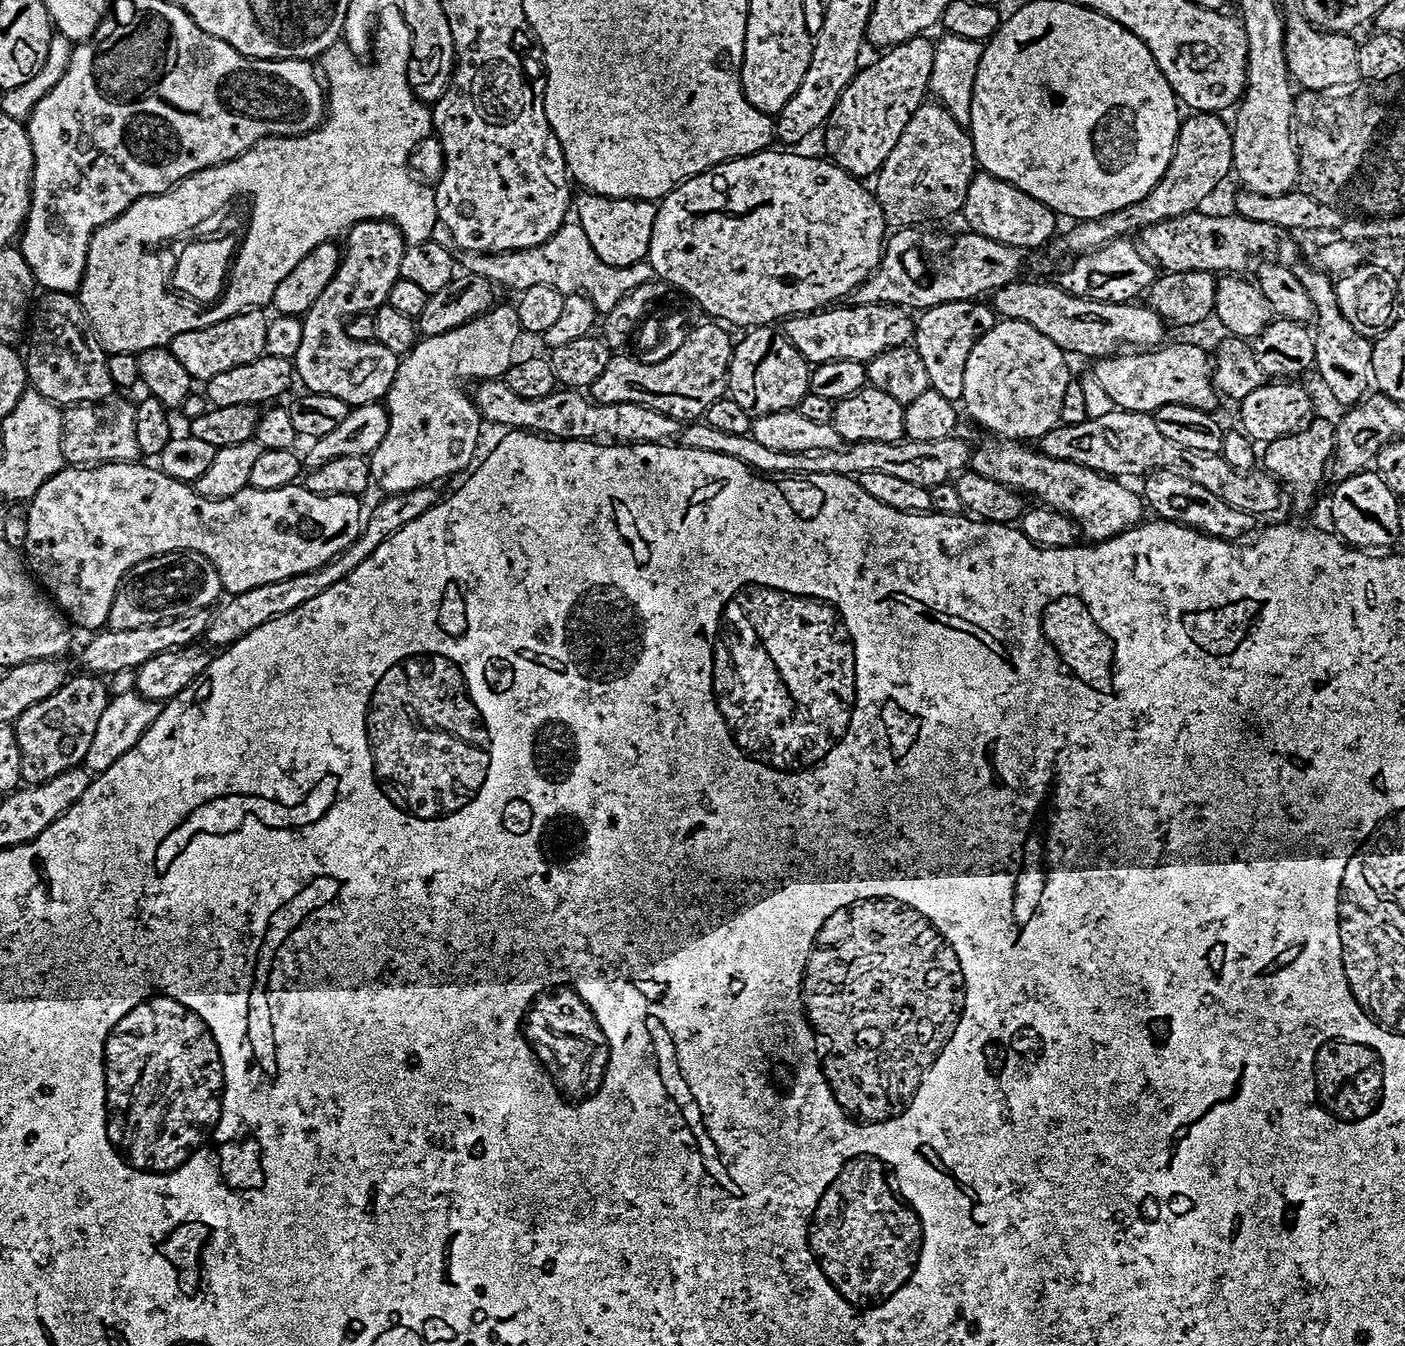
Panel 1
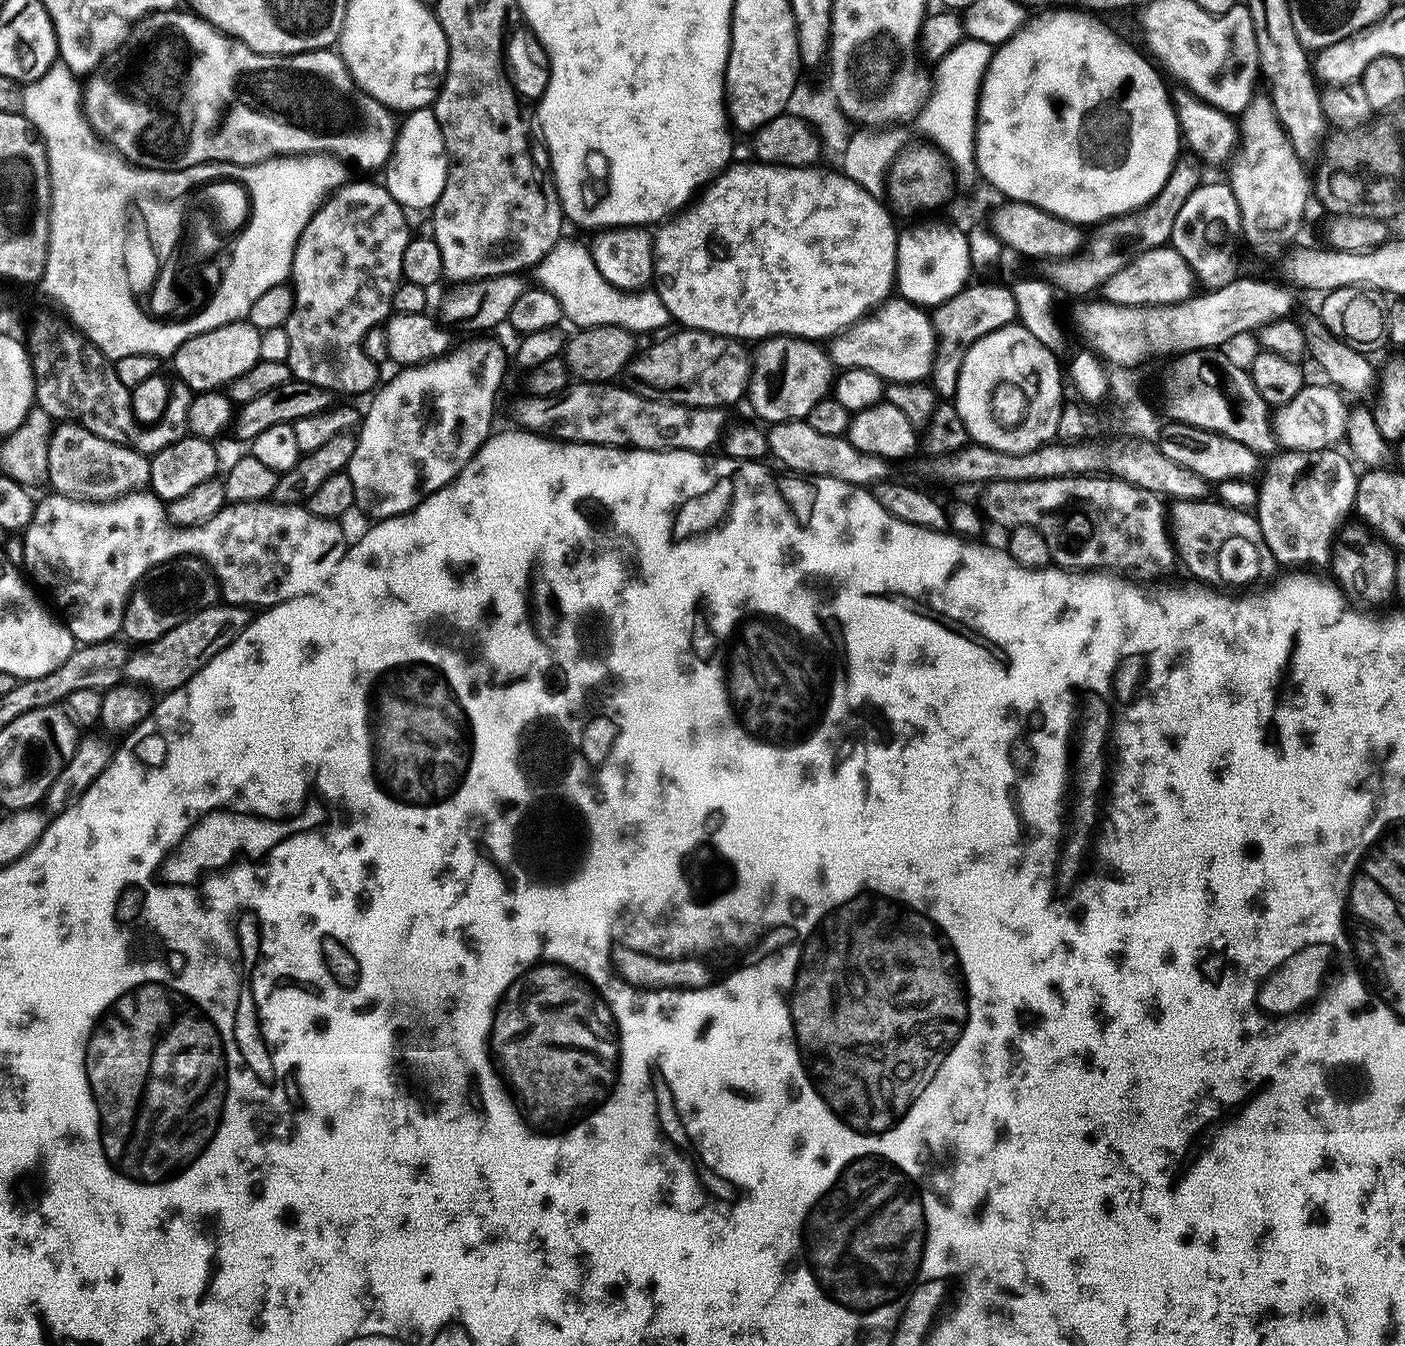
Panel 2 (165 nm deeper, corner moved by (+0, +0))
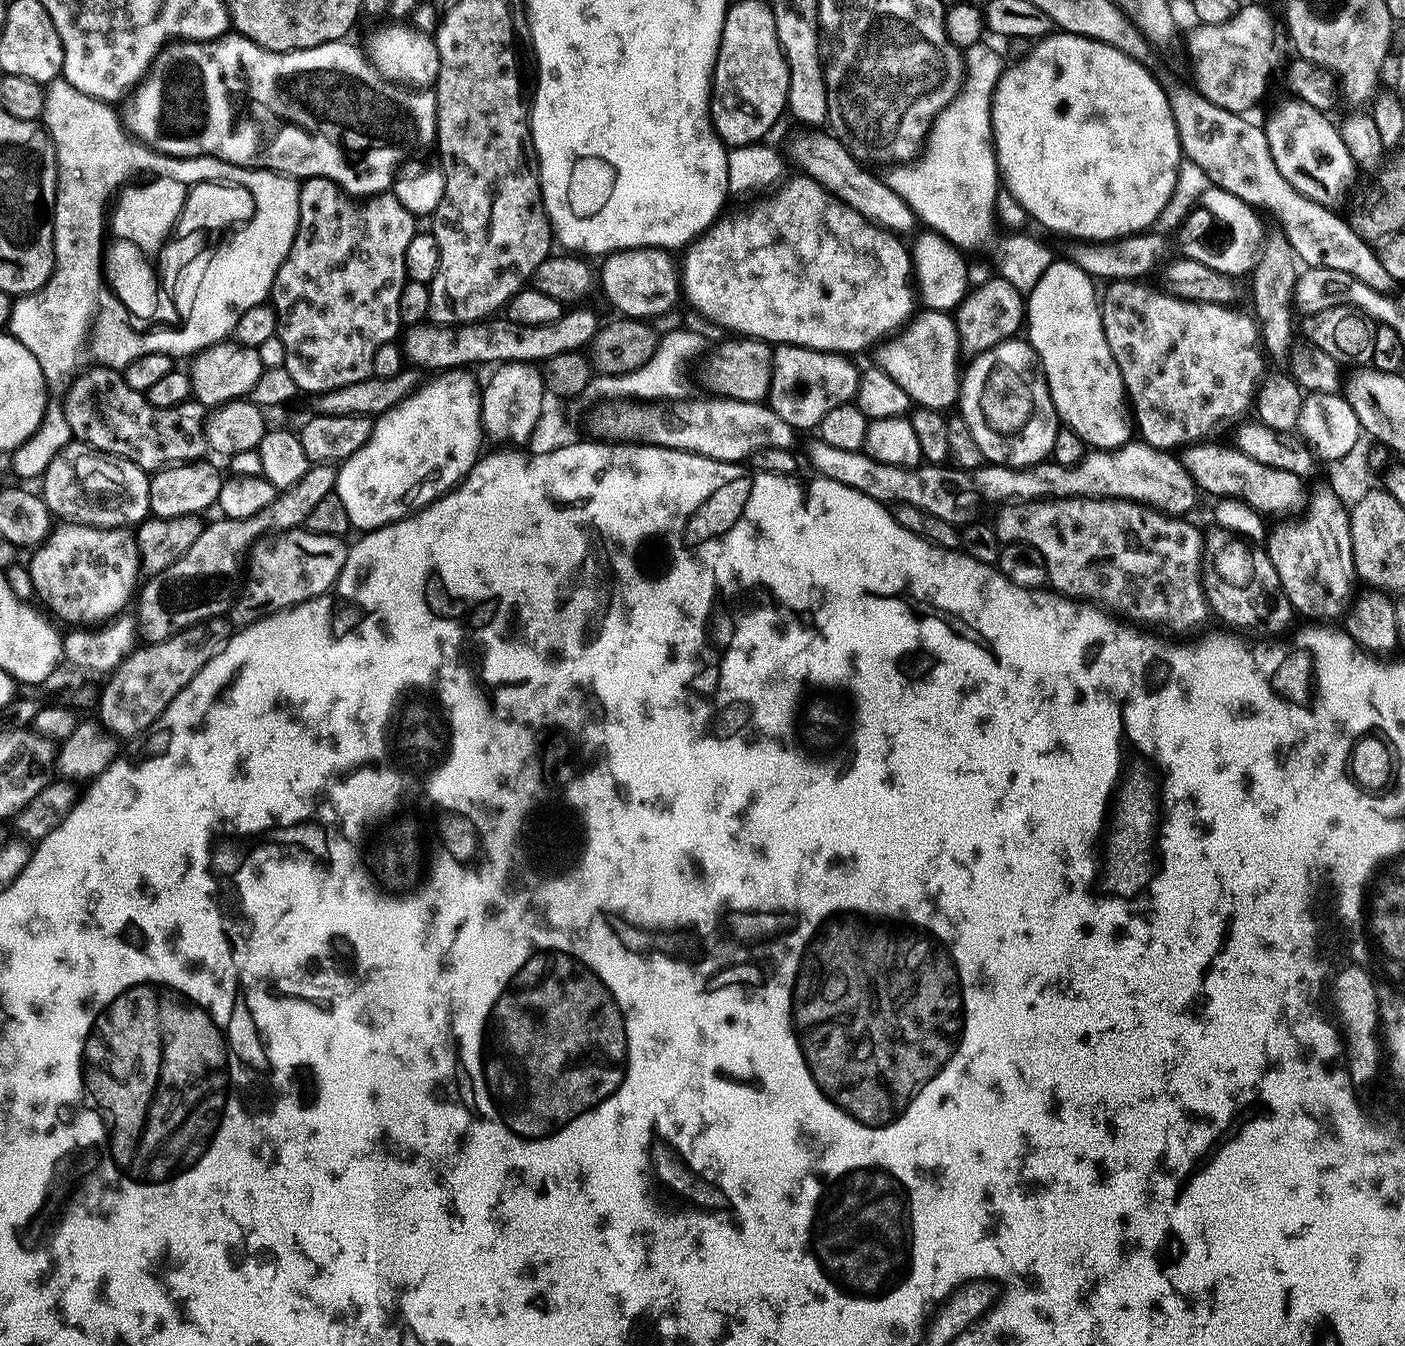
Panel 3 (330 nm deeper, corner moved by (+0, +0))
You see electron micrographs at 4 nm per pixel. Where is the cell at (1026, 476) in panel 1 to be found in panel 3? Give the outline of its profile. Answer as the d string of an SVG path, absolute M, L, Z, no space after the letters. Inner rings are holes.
M1071 496L1065 500L1025 500L1023 502L1009 502L999 509L1000 512L994 519L994 527L998 538L1004 544L1029 544L1046 562L1048 571L1047 583L1061 596L1067 596L1069 600L1087 602L1124 622L1131 622L1145 629L1161 628L1164 632L1192 632L1199 624L1210 620L1210 605L1208 596L1204 593L1204 581L1202 579L1202 561L1204 558L1204 536L1188 518L1170 516L1148 507L1147 504L1135 504L1132 500L1095 500L1085 496Z

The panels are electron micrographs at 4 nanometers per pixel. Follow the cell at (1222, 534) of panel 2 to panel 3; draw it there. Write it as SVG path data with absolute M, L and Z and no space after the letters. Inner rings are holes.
M1221 530L1213 531L1204 536L1202 579L1215 619L1217 616L1222 623L1229 624L1224 626L1240 634L1253 632L1256 638L1283 637L1293 627L1294 609L1291 604L1282 603L1280 579L1267 551L1260 550L1252 556L1252 548L1239 536ZM1232 559L1236 559L1233 564Z

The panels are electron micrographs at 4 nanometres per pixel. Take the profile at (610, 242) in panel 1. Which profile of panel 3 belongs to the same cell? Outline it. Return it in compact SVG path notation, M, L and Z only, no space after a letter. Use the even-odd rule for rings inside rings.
M627 248L609 253L598 274L601 293L620 311L617 313L629 319L650 320L673 311L682 294L682 282L679 269L669 256L659 248Z

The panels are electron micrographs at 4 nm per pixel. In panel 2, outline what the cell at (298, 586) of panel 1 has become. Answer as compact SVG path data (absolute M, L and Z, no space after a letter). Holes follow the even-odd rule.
M223 602L211 604L206 610L198 610L198 614L186 618L186 622L174 626L174 630L152 641L140 651L142 653L129 655L123 675L135 685L152 690L158 688L162 694L184 687L184 683L194 678L194 674L198 674L202 666L210 662L210 658L226 650L226 646L230 646L230 642L234 642L234 638L238 638L238 634L246 630L246 626L254 618L253 613L248 612L251 611L245 605Z

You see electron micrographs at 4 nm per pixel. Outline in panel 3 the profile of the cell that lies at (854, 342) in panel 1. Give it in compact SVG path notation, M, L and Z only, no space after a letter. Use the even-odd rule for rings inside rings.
M924 310L921 313L921 316L920 313L913 315L904 325L903 334L895 335L879 347L875 363L895 380L904 378L908 372L906 387L913 405L948 410L951 404L953 407L957 403L962 379L962 353L956 321L947 312Z

